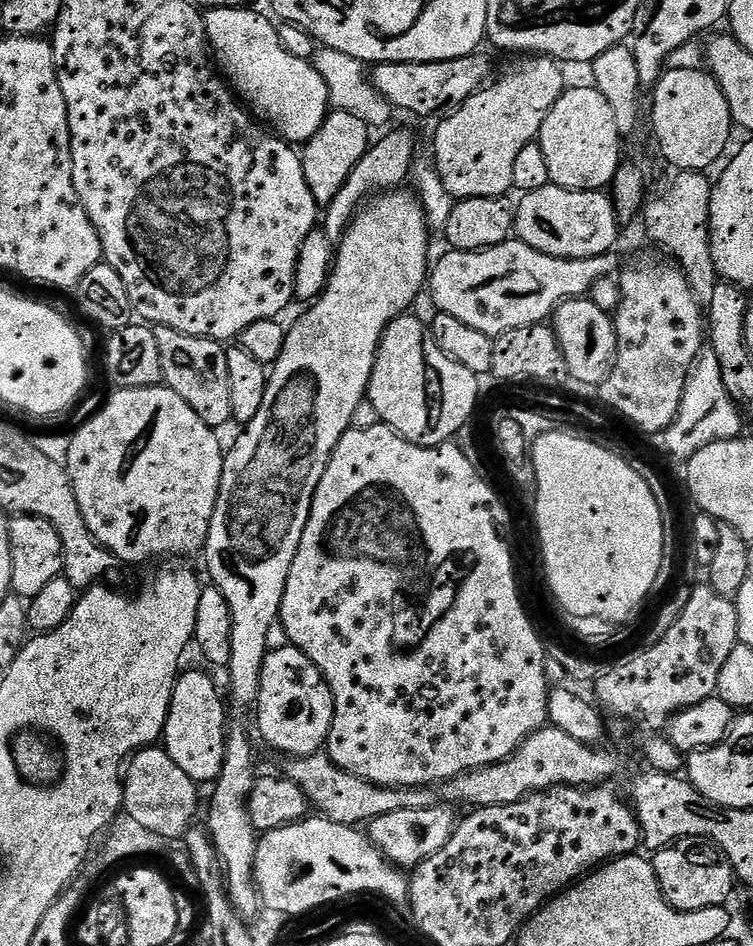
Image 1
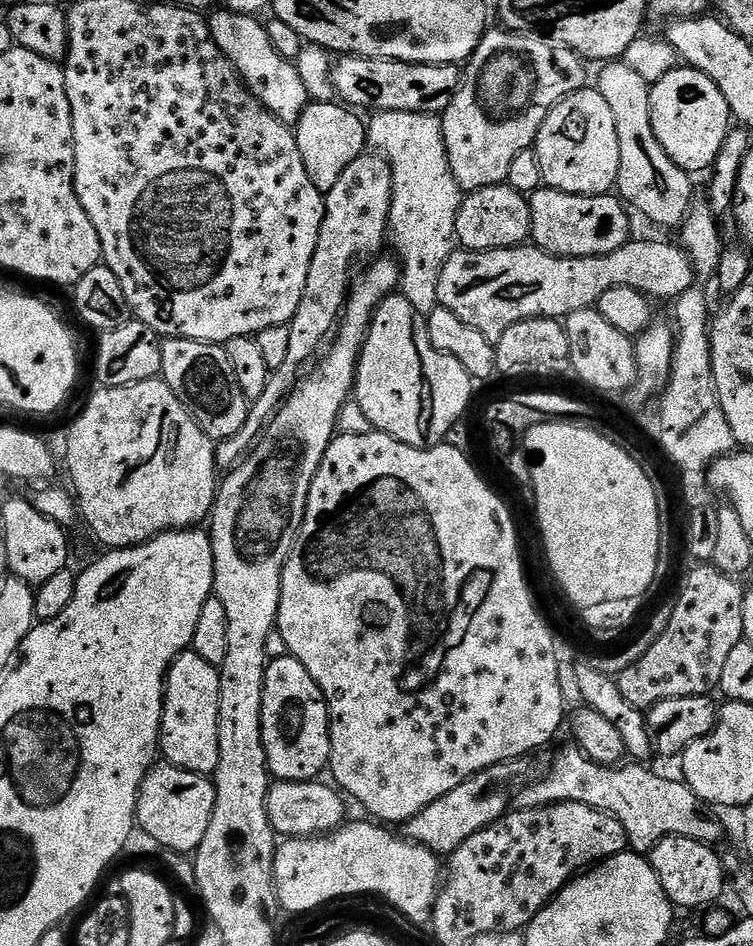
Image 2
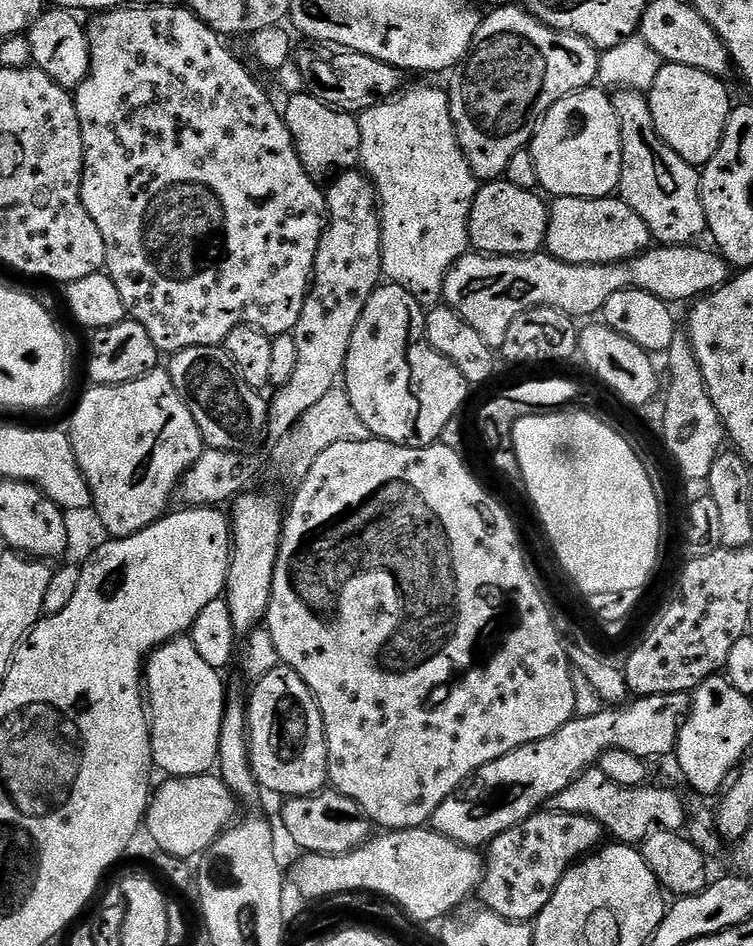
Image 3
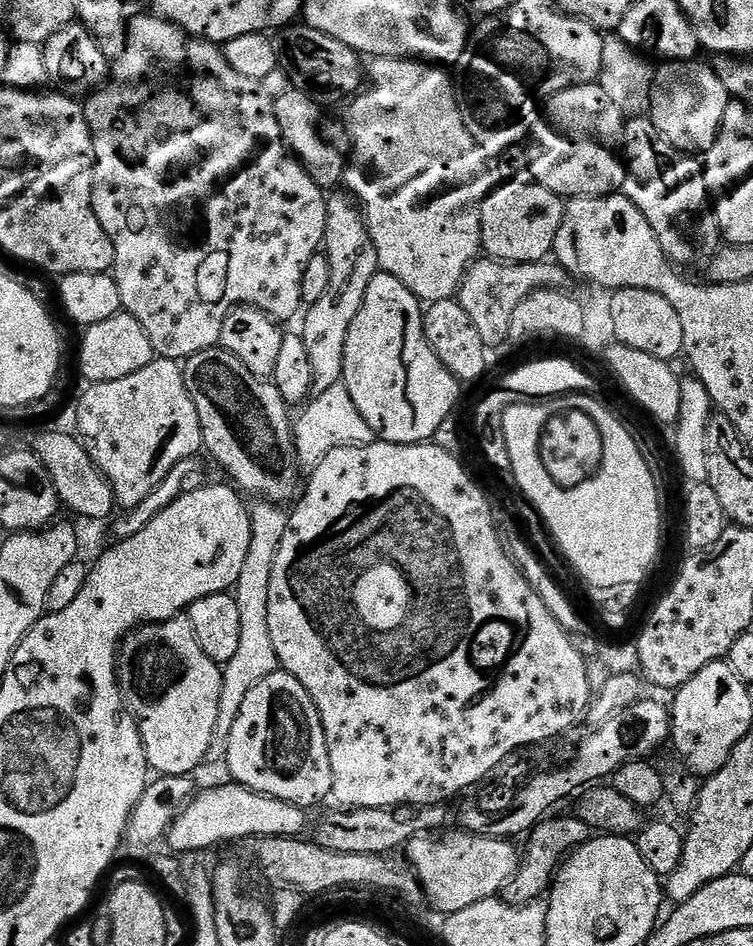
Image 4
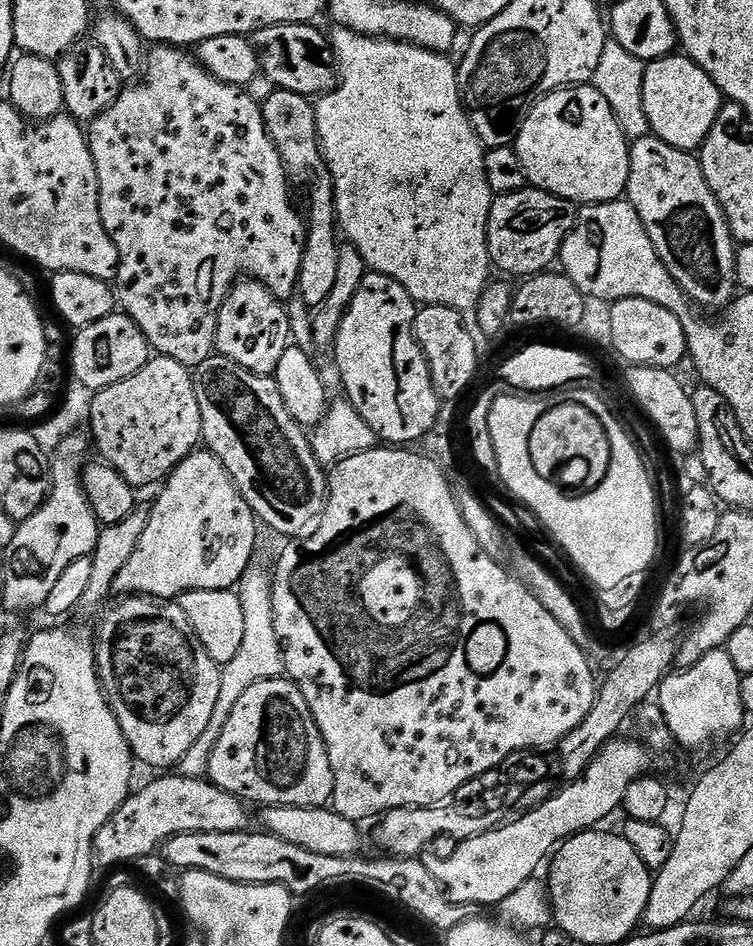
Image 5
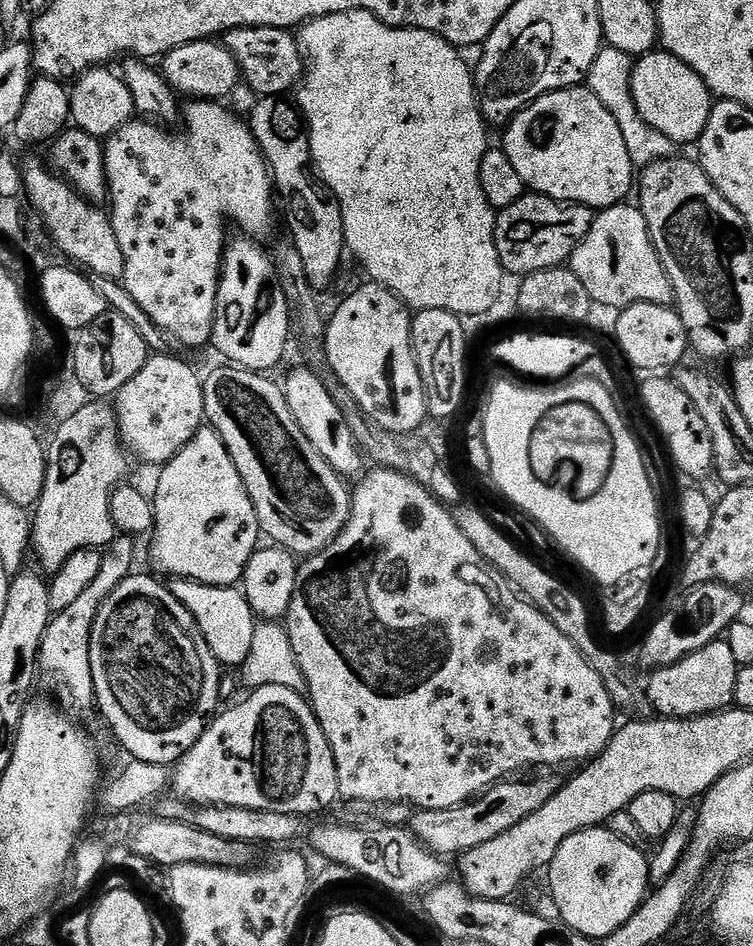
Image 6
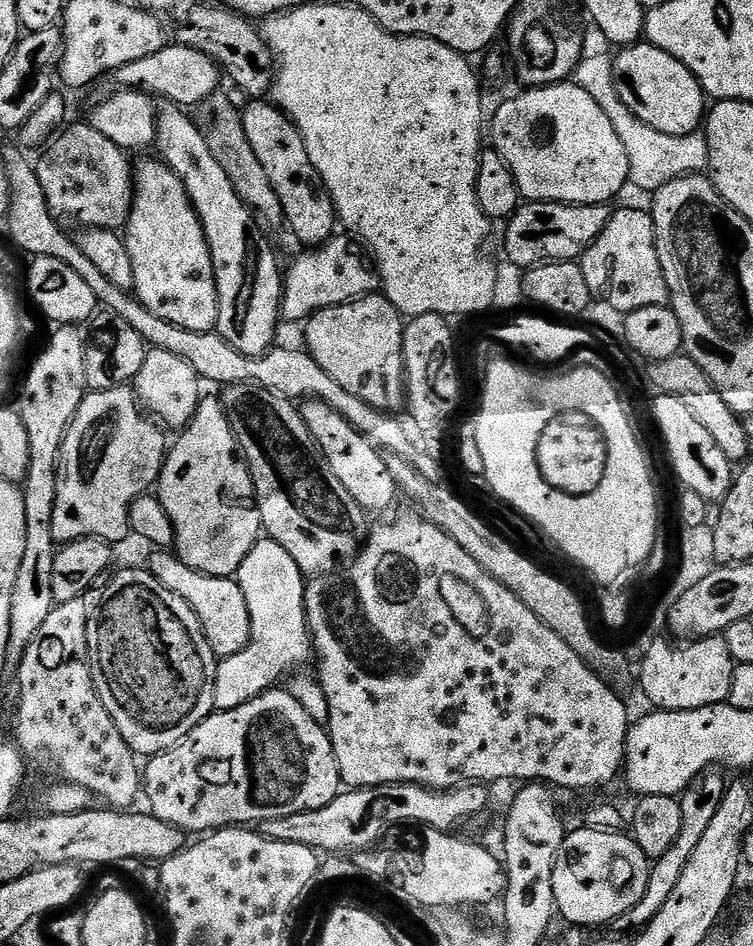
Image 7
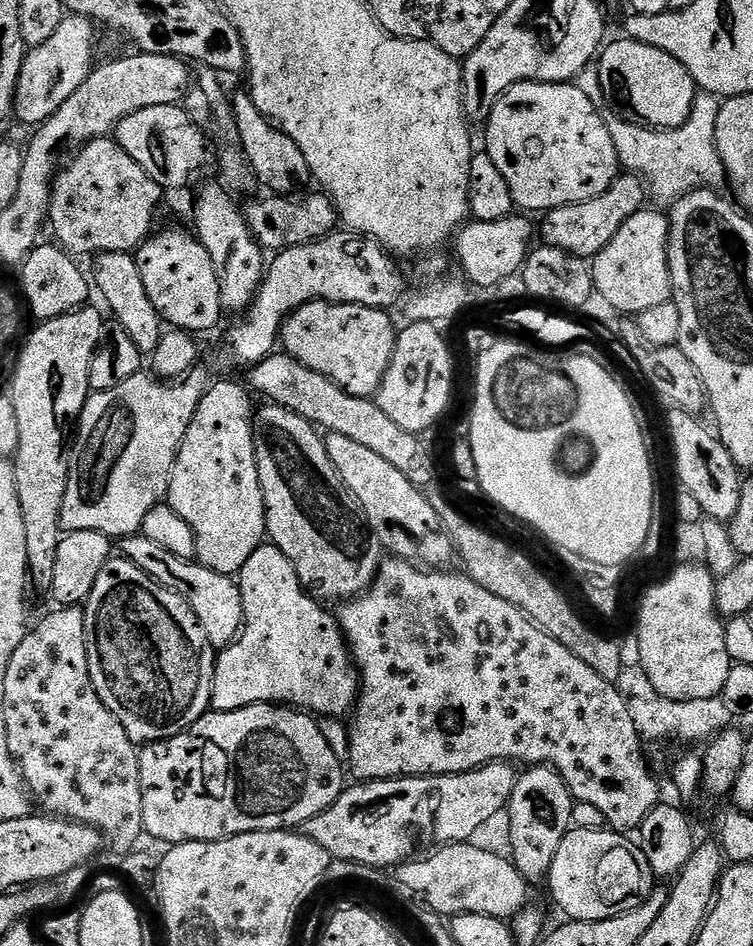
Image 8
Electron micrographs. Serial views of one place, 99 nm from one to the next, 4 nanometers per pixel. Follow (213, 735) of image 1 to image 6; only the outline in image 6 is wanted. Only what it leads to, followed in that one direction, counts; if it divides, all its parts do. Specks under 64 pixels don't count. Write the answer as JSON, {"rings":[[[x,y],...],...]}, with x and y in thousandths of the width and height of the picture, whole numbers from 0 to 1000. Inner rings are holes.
{"rings":[[[169,609],[145,628],[141,636],[135,636],[120,674],[120,708],[125,717],[127,748],[149,768],[155,784],[171,795],[169,798],[177,803],[228,810],[252,794],[258,784],[263,784],[279,758],[288,752],[287,743],[295,740],[295,704],[284,691],[279,691],[268,666],[263,666],[263,658],[258,658],[258,649],[231,632],[222,616],[211,617],[206,613],[208,610],[202,609]]]}

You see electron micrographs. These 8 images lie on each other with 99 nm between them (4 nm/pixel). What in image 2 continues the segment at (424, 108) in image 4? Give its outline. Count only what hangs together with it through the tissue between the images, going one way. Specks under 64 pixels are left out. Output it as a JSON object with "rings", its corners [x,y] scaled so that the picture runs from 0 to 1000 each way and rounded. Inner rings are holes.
{"rings":[[[502,118],[493,126],[494,128],[490,126],[486,131],[489,152],[499,155],[495,158],[515,170],[523,188],[515,239],[518,258],[531,265],[529,275],[534,280],[534,291],[530,308],[544,319],[544,323],[550,323],[550,328],[555,328],[566,336],[582,325],[582,294],[587,294],[587,281],[592,281],[607,261],[606,236],[614,200],[598,178],[590,149],[590,133],[584,123],[554,118]]]}

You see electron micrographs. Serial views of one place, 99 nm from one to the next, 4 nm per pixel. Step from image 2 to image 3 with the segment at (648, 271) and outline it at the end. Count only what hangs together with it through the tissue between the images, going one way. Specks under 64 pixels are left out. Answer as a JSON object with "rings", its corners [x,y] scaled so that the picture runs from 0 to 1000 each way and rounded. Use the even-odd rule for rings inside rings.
{"rings":[[[866,260],[861,265],[850,267],[834,276],[821,279],[753,279],[737,275],[726,268],[708,268],[705,271],[644,271],[641,268],[619,268],[592,290],[590,299],[588,320],[602,326],[629,349],[643,358],[652,368],[663,370],[667,362],[672,362],[672,349],[677,349],[677,340],[688,336],[705,326],[742,326],[745,330],[761,336],[769,334],[786,334],[801,331],[805,318],[821,307],[846,304],[858,307],[874,315],[896,319],[896,317],[914,317],[923,319],[939,314],[940,310],[968,299],[969,280],[960,271],[950,264],[939,266],[930,260]]]}

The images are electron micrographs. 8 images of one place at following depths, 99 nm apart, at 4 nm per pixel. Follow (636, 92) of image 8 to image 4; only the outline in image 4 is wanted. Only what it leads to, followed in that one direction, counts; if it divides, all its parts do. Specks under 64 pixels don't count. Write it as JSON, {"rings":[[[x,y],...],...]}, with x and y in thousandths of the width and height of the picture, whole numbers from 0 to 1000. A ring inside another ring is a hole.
{"rings":[[[882,66],[866,82],[863,126],[890,154],[910,163],[934,163],[948,154],[969,103],[951,73],[931,66]]]}

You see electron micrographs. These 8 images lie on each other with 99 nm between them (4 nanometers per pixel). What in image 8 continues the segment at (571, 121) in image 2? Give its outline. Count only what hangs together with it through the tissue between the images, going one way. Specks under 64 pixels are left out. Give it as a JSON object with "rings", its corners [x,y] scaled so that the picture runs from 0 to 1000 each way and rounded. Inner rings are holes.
{"rings":[[[697,85],[693,89],[684,89],[661,104],[645,124],[647,131],[641,155],[656,175],[661,175],[667,188],[672,188],[687,221],[697,225],[721,226],[734,220],[794,209],[794,205],[805,205],[819,186],[825,185],[821,159],[815,159],[815,146],[810,146],[810,137],[805,137],[802,118],[792,114],[764,88],[713,89],[710,85]]]}

